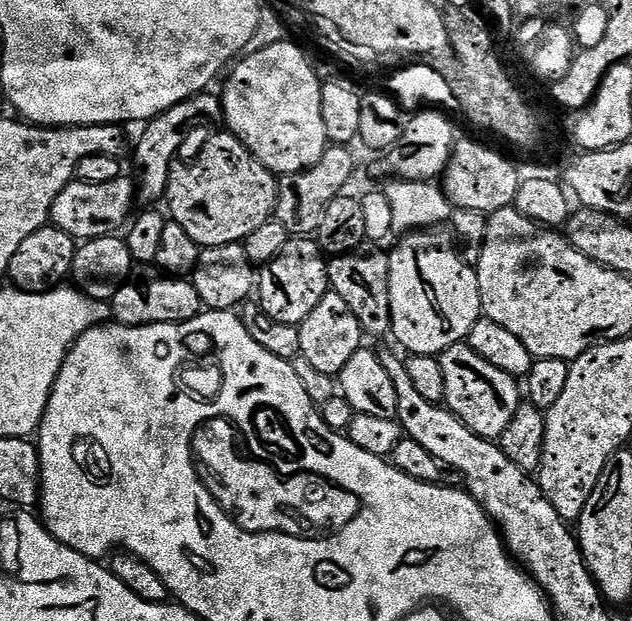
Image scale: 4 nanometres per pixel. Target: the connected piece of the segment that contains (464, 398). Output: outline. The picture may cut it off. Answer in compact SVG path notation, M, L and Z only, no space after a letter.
M461 342L441 352L439 357L442 366L444 399L447 411L483 440L499 441L501 434L510 426L510 418L522 403L522 388L517 377L506 374L490 362L486 362L467 343Z

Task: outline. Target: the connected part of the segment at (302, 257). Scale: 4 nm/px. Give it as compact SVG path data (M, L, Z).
M292 238L286 246L282 246L282 254L274 258L269 264L263 265L258 272L258 294L260 300L258 307L265 316L268 316L274 323L289 324L298 326L322 302L322 298L330 291L328 282L328 260L320 250L320 245L312 238Z

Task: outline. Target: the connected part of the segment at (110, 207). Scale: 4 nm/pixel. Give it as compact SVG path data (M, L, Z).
M121 174L114 182L102 182L102 186L81 180L68 184L66 190L62 190L58 198L54 198L51 223L70 234L77 242L119 233L129 223L133 215L132 199L135 201L138 196L137 187L129 177L128 180L127 175Z

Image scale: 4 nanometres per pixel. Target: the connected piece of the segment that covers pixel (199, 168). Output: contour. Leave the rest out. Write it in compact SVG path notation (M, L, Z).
M227 130L212 136L200 148L193 164L173 163L166 193L171 219L201 249L239 244L258 226L273 219L278 180L262 166L239 139Z

